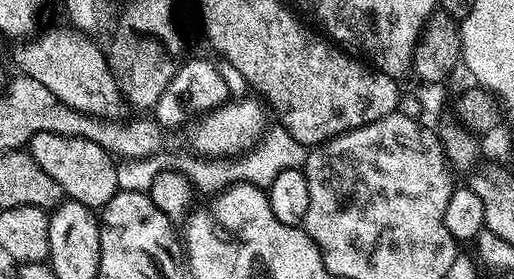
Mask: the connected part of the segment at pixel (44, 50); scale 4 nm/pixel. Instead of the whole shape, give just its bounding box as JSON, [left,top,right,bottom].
[16,27,126,118]

